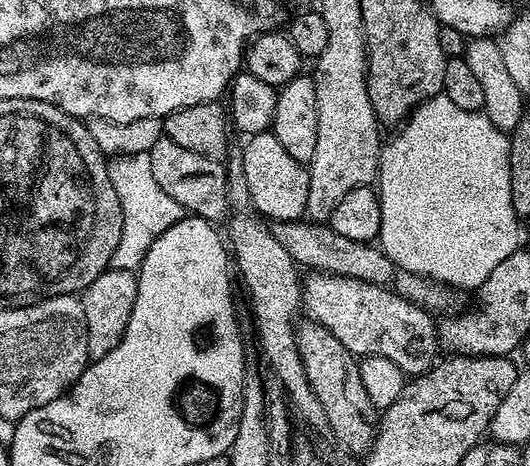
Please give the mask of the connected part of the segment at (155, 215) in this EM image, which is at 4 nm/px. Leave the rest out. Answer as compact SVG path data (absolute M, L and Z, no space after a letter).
M148 152L114 156L108 162L107 172L121 201L123 215L121 241L114 250L111 267L136 272L153 241L184 218L185 212L154 180L152 159Z

